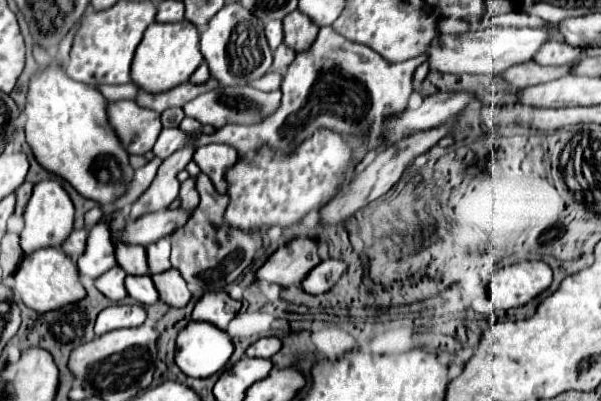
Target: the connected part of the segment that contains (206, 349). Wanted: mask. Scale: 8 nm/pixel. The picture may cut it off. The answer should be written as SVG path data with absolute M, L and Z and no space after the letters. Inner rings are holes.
M190 320L176 336L176 364L192 378L208 378L220 372L232 352L230 336L212 324Z

